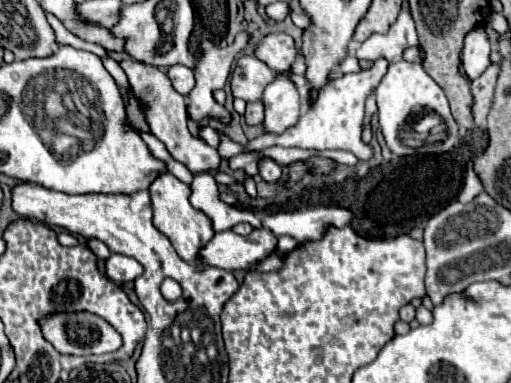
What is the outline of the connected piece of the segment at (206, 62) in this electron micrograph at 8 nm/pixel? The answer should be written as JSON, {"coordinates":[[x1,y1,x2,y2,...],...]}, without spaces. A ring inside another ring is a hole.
{"coordinates":[[241,34,239,40,237,40,237,44,231,44,229,48,221,48,221,46,209,42,209,40,200,43,201,57,197,60,197,64,195,64,195,68,193,69,196,84,189,94,190,101,187,104,187,114,191,116,197,124,200,123,202,118,210,116,223,124,223,126,229,126,229,124,231,124,230,113,222,104,215,101,213,92,225,86,227,76,229,76,229,68,231,68,233,60,235,60,235,54,245,46,245,42,247,42,247,36]]}

